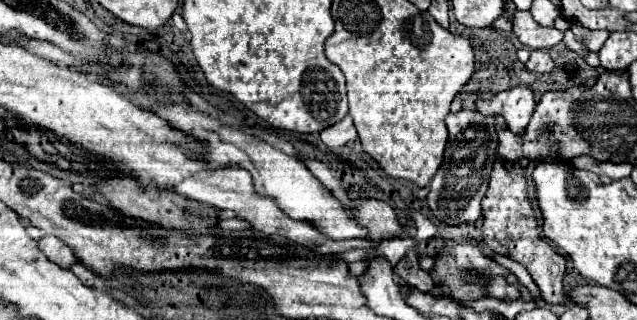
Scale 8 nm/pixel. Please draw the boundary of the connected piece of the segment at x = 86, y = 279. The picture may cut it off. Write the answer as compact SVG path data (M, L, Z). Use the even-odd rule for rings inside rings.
M74 263L71 268L71 271L81 280L81 282L87 287L94 287L96 283L96 275L85 267L81 263Z

